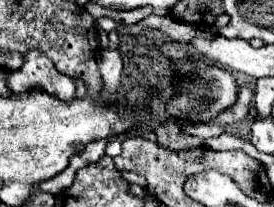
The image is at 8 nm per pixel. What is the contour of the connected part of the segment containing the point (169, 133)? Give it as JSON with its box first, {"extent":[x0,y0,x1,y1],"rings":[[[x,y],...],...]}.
{"extent":[154,120,204,150],"rings":[[[172,120],[164,122],[162,126],[156,126],[154,134],[156,134],[158,144],[164,146],[164,148],[170,148],[170,150],[190,150],[190,148],[196,148],[196,146],[204,144],[204,140],[198,138],[198,136],[182,134],[180,124],[176,124]]]}

